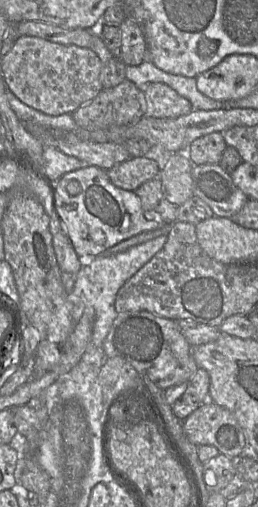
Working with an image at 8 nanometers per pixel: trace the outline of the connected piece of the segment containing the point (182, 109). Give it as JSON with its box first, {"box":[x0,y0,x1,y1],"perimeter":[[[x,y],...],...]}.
{"box":[140,83,193,118],"perimeter":[[[151,83],[140,89],[145,95],[146,117],[178,118],[193,110],[187,99],[163,83]]]}

